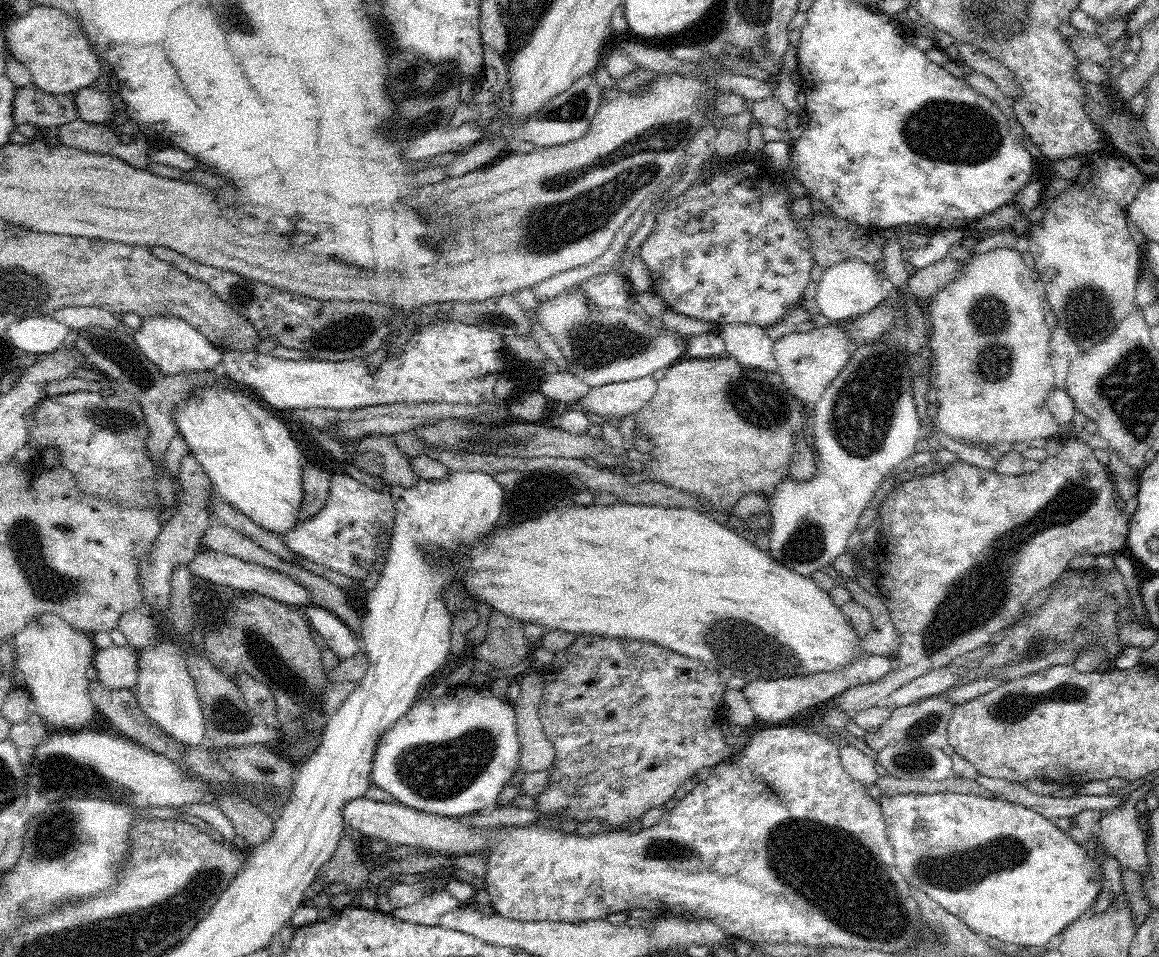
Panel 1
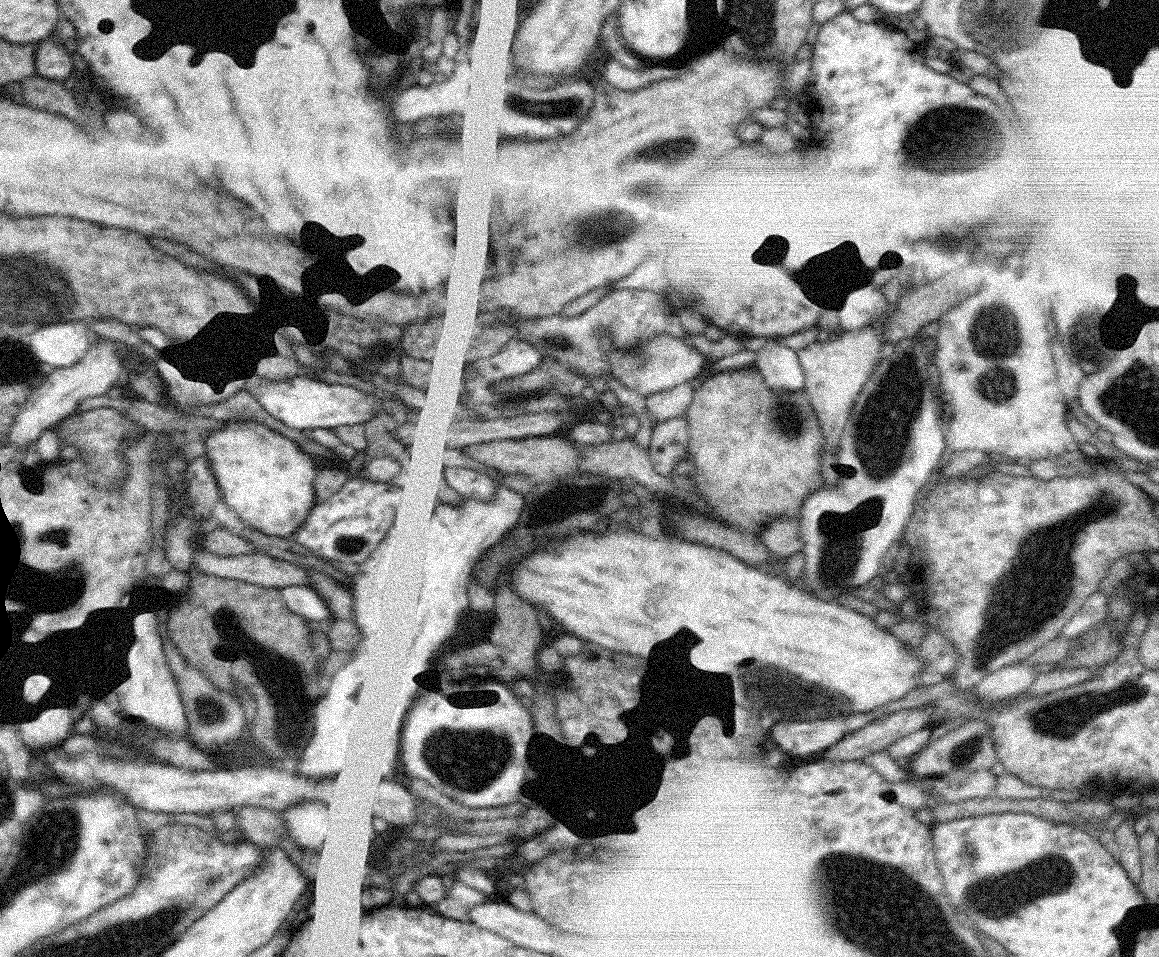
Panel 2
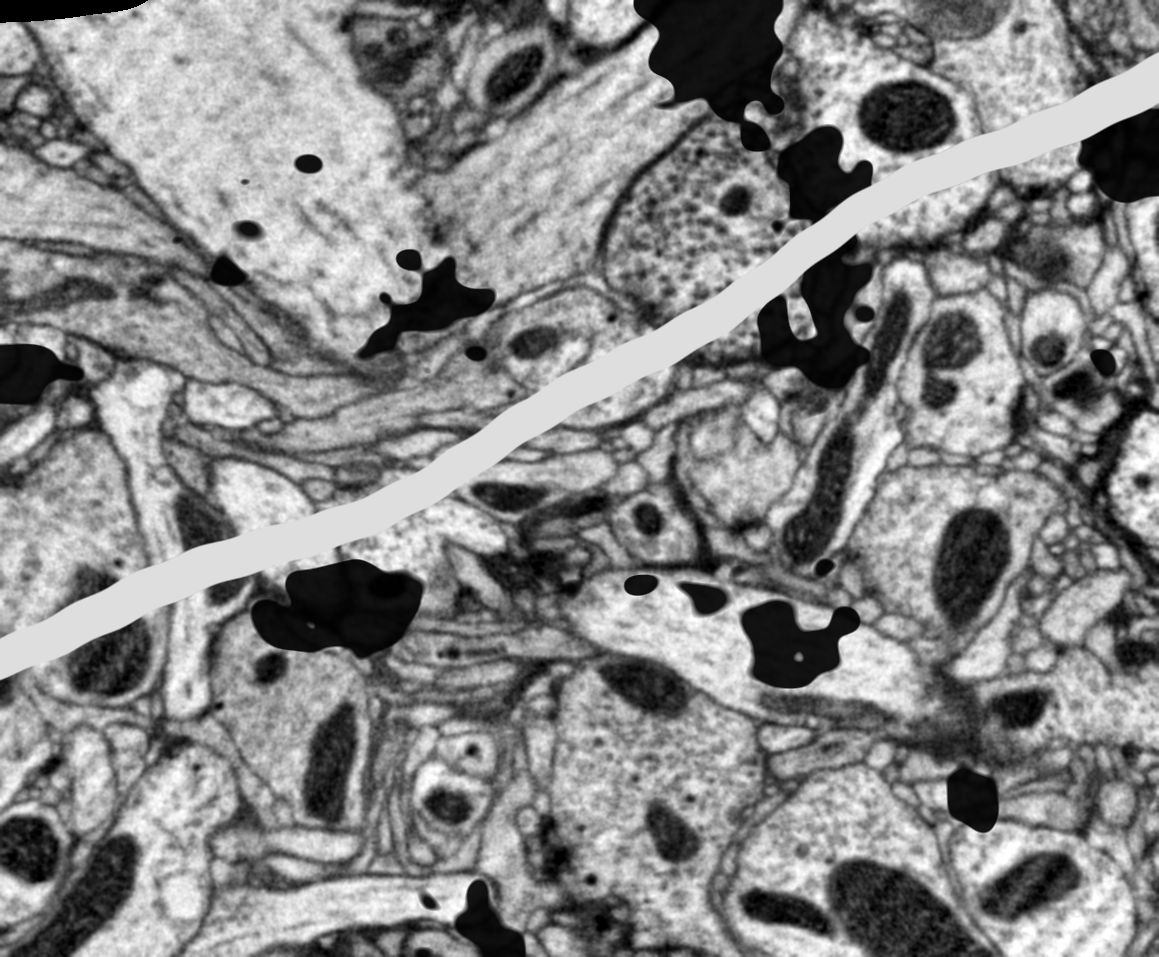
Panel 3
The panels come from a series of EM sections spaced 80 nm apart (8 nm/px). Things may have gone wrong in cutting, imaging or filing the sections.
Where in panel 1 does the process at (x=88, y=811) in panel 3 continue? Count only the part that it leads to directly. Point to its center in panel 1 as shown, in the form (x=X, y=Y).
(x=57, y=663)

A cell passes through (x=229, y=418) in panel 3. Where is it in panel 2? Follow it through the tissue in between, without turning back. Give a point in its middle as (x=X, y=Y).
(x=304, y=404)

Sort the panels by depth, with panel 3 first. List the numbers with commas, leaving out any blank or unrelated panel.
3, 2, 1

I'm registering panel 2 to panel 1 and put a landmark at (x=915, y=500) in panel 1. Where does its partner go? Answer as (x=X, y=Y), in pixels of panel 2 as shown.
(x=949, y=508)

